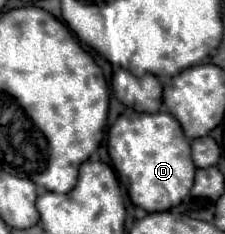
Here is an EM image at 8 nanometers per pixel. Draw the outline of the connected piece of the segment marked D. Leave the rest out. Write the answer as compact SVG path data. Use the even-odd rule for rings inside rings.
M127 109L109 129L107 151L131 201L147 213L177 207L193 187L195 165L189 139L183 135L179 121L171 113L137 113Z

